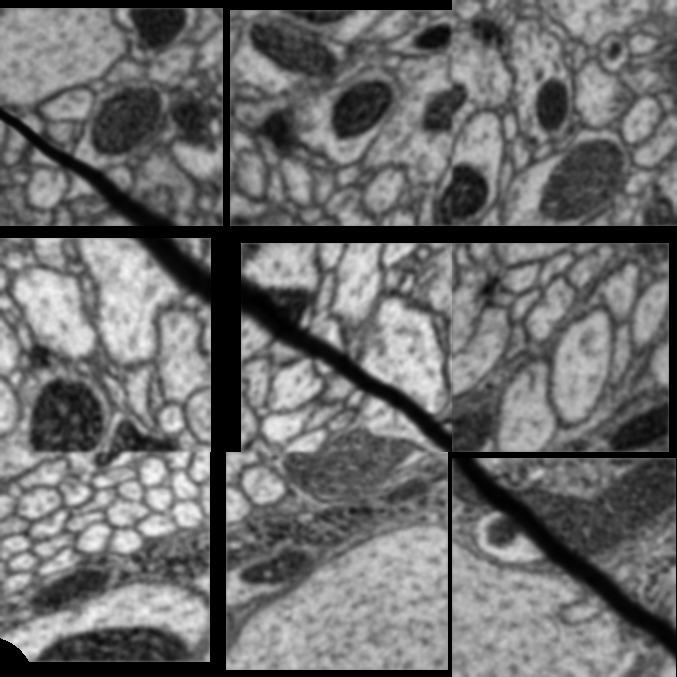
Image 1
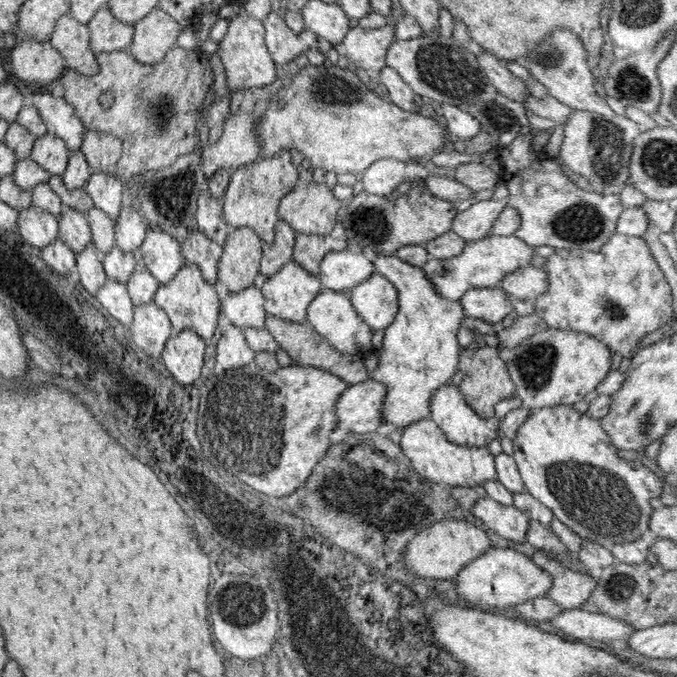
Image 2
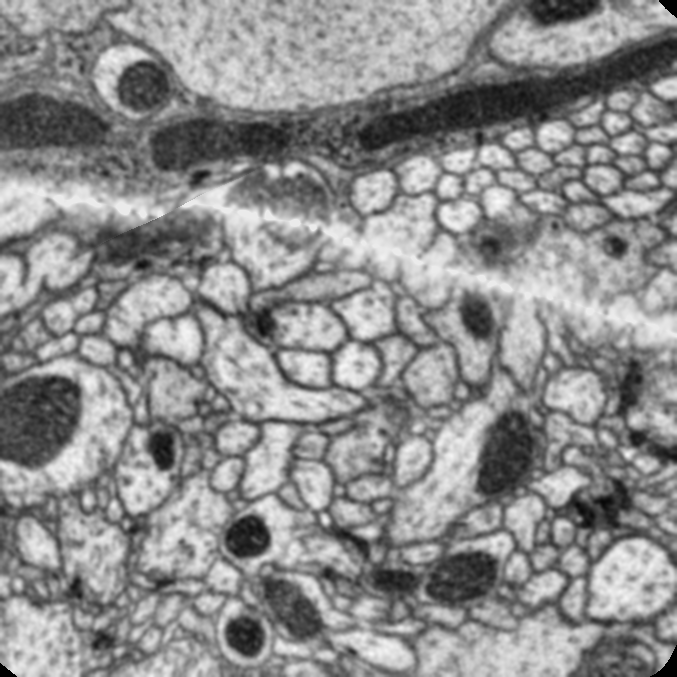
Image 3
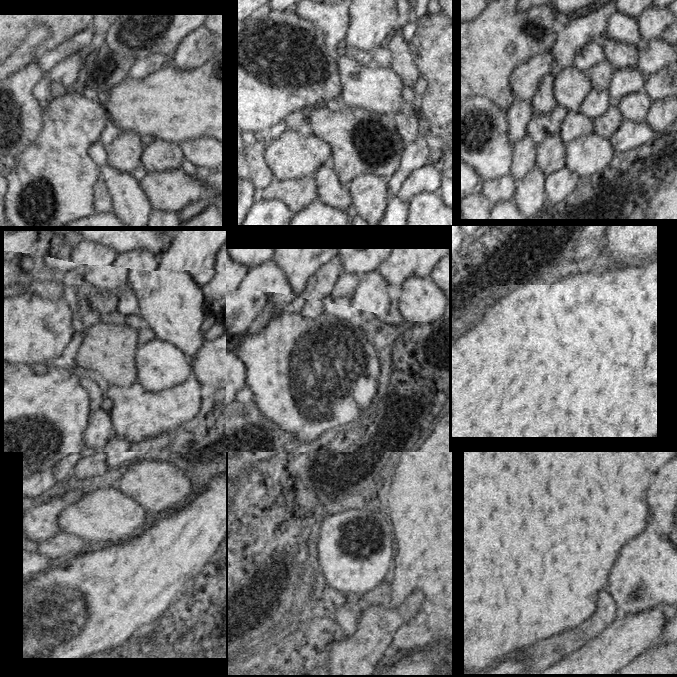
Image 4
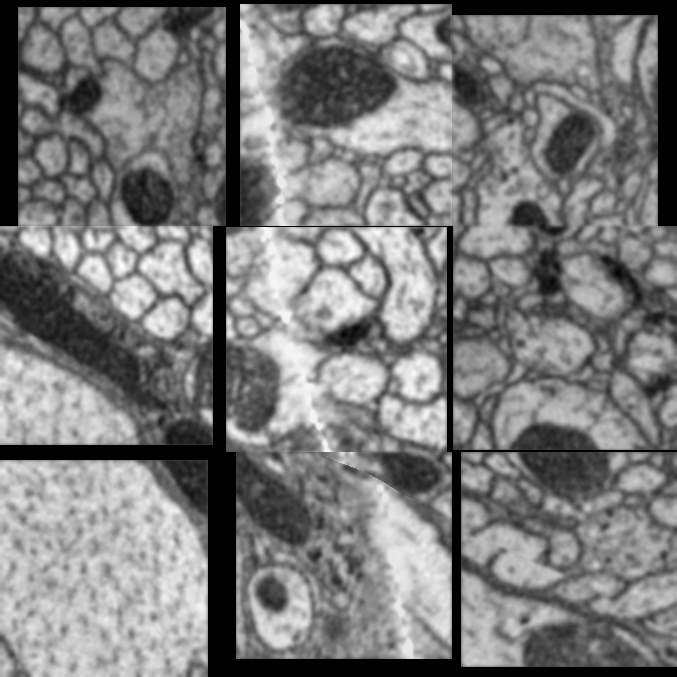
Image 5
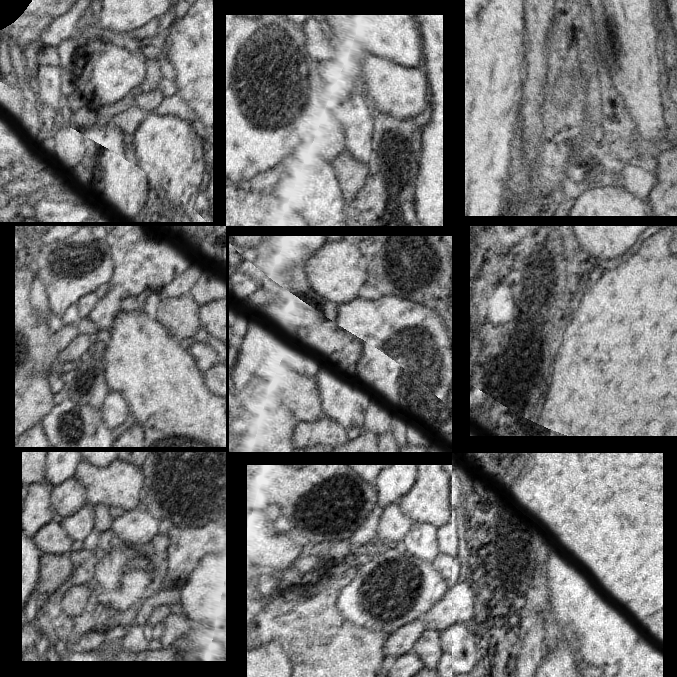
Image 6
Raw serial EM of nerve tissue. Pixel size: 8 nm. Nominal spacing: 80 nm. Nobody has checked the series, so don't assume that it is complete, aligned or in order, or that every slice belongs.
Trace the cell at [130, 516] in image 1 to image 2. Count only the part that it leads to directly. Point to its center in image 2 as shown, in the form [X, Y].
[73, 227]

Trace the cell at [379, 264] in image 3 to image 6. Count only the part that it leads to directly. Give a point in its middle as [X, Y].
[393, 483]

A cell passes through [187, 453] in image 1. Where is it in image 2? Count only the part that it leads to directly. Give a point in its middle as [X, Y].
[161, 254]

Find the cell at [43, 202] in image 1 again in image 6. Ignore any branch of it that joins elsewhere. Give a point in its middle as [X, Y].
[133, 525]

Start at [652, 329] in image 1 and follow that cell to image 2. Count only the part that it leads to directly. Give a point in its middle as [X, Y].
[580, 625]

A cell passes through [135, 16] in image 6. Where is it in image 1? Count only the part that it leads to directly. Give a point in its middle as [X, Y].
[599, 97]

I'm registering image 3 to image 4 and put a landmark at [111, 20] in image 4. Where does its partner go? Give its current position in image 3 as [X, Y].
[447, 610]

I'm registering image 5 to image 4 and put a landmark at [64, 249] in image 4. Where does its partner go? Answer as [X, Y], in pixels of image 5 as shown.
[532, 267]

